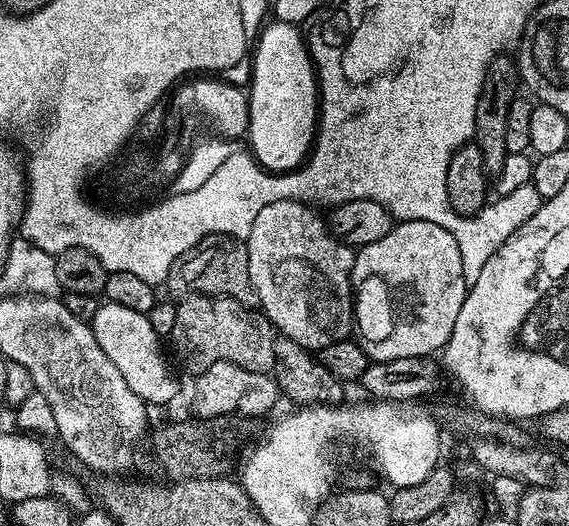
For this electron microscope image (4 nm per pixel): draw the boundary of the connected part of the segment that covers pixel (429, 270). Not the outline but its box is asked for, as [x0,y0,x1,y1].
[352,220,469,362]

